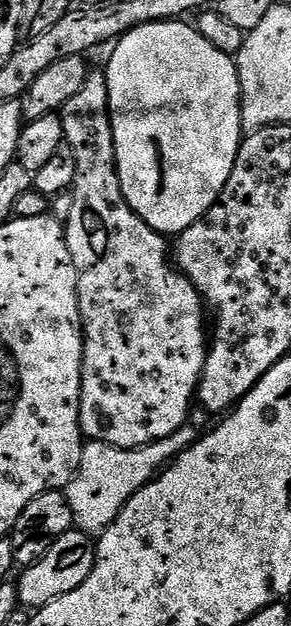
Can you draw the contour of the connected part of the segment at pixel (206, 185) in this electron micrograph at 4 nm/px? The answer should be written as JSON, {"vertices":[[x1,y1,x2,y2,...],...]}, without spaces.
{"vertices":[[182,19,178,20,158,20,152,24,146,24,145,26,137,26,133,30,129,30,125,35,120,36,118,40,114,41,113,47,110,49,111,61,105,65,105,71,107,73,107,85,109,86,109,110,111,111,111,125,113,126,113,142,115,143,115,161,117,162,117,174,119,175,119,181,121,182,121,194,125,194,125,202,129,202,129,206,134,210,136,214,147,223,150,228,157,230,161,235,168,238,178,238,182,232,189,230,189,226,193,226,202,220,206,216,207,211,217,202,217,198,221,194,221,190,225,190,225,182,229,182,229,174,233,174,233,166,237,162,237,154,239,153,239,146,243,143,243,137,245,135,245,129,243,126,243,95,241,94,241,82,239,81,239,71,235,65,234,59,225,54,221,50,217,50,217,46,213,46,213,42,209,42,209,38,205,38,199,33,198,27,192,26,191,28]]}

